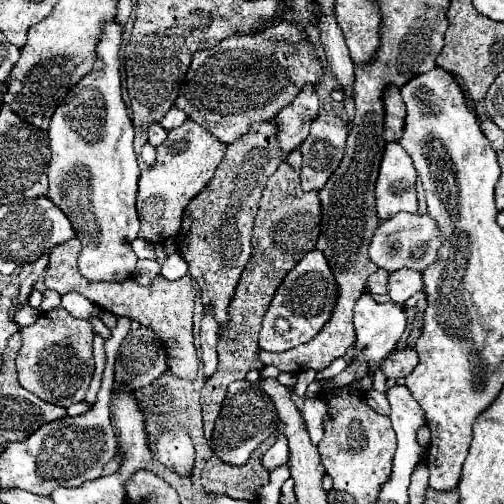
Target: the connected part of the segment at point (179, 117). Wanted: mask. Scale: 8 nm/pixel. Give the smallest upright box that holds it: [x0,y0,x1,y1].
[161,106,187,130]

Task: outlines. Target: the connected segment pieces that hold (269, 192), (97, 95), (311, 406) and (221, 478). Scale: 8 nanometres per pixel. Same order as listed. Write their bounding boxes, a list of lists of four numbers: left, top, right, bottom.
[[201,162,321,438],[47,20,139,282],[301,398,327,444],[201,434,275,502]]

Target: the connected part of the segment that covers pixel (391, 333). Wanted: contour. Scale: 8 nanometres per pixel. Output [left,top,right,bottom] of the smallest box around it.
[353,294,407,362]

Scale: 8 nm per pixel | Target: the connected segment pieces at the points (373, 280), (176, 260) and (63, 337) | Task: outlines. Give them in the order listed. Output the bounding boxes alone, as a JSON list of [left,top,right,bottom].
[[367,268,389,294],[161,252,187,280],[17,306,95,406]]

